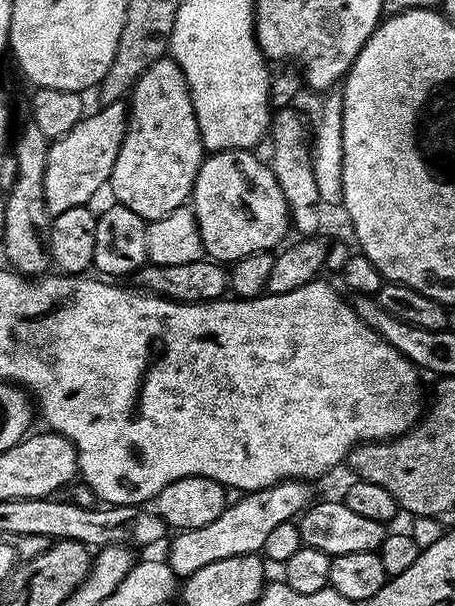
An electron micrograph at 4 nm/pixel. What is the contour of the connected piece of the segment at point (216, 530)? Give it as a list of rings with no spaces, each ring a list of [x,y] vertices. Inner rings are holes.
[[[307,480],[279,482],[264,490],[252,490],[232,501],[213,520],[213,524],[205,524],[205,528],[189,528],[180,530],[175,539],[167,546],[165,561],[167,567],[175,573],[176,579],[185,580],[193,572],[205,568],[205,564],[213,564],[216,560],[225,560],[229,556],[242,554],[259,554],[266,538],[272,534],[277,524],[298,519],[308,506],[312,505],[312,483]]]

